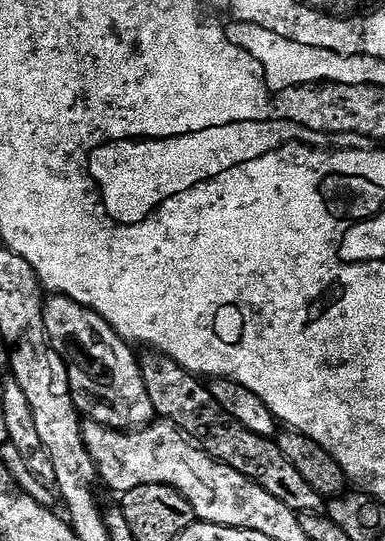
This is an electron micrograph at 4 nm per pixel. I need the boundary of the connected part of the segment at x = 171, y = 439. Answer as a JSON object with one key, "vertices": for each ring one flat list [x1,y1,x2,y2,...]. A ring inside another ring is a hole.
{"vertices":[[154,420,136,430,112,430,98,422,92,425,85,422,81,432,98,479,106,482,114,492,139,488,139,484,167,484,181,493,193,510,197,507,197,498,193,498,193,478,197,478,197,474,201,474,201,478,209,474,209,478,213,478,213,470,221,463,182,434,174,422],[91,429,100,434,97,440,93,440],[197,466,201,466,201,470,197,470]]}

